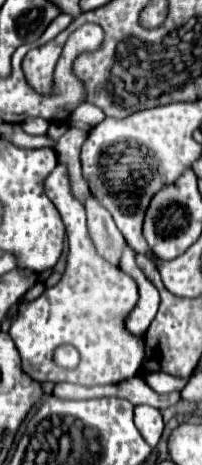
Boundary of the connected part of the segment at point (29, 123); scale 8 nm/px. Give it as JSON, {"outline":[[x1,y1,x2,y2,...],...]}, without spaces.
{"outline":[[25,118,25,120,21,122,21,128,23,128,27,134,33,134,33,136,37,136,37,134,47,134,49,122,43,120,43,118]]}

